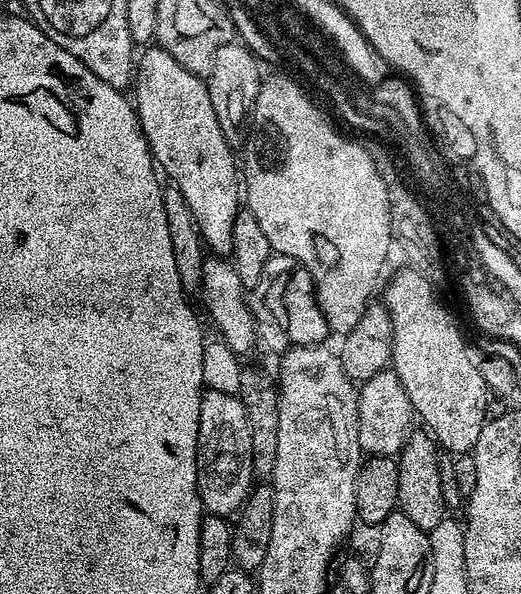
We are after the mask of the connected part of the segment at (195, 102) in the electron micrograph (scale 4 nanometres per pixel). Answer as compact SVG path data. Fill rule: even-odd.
M150 46L137 57L136 79L132 84L132 103L138 114L142 133L150 147L154 163L163 173L170 175L169 183L184 194L188 210L192 210L198 234L207 249L215 257L226 258L231 255L232 228L240 211L240 172L236 167L236 156L230 153L231 141L220 130L216 122L216 110L212 110L212 98L208 98L206 81L201 76L192 74L180 66L170 54L157 46Z

